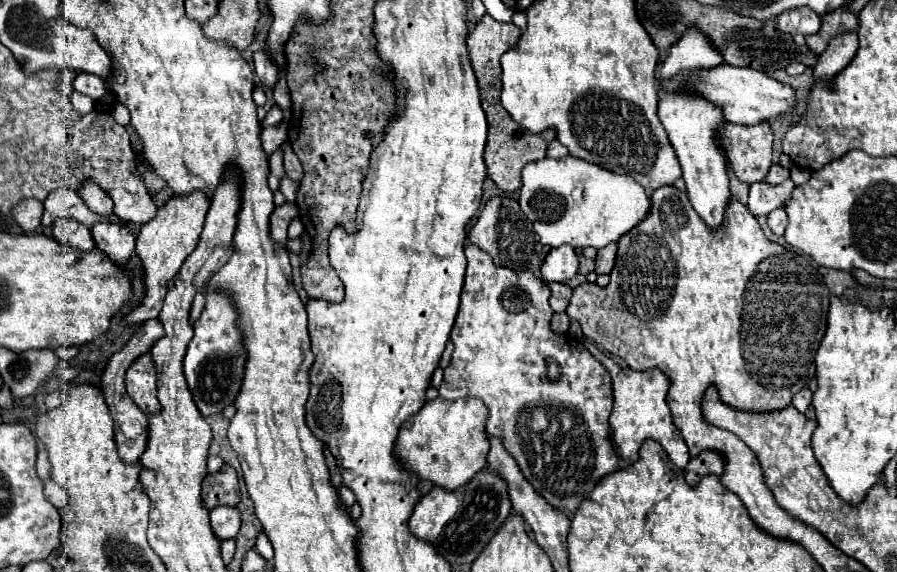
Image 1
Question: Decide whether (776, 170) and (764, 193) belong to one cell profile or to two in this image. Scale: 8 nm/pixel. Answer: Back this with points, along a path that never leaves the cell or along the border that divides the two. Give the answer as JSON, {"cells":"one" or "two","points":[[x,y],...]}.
{"cells":"two","points":[[765,181],[768,184],[773,184],[774,186],[776,186],[776,184],[781,184],[782,182],[785,182],[786,180],[790,179]]}

